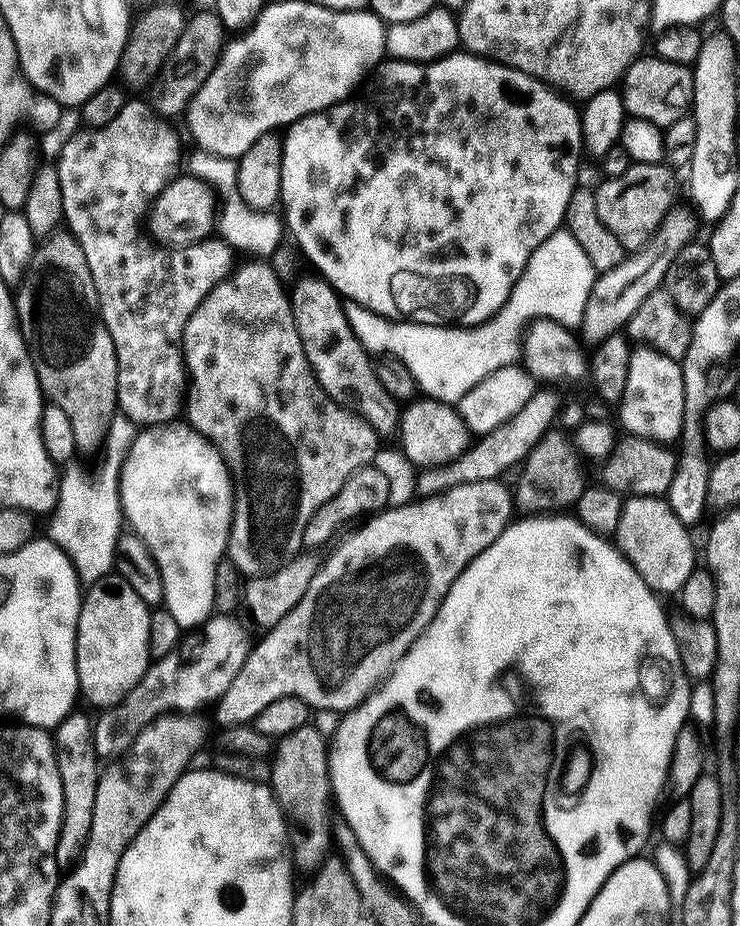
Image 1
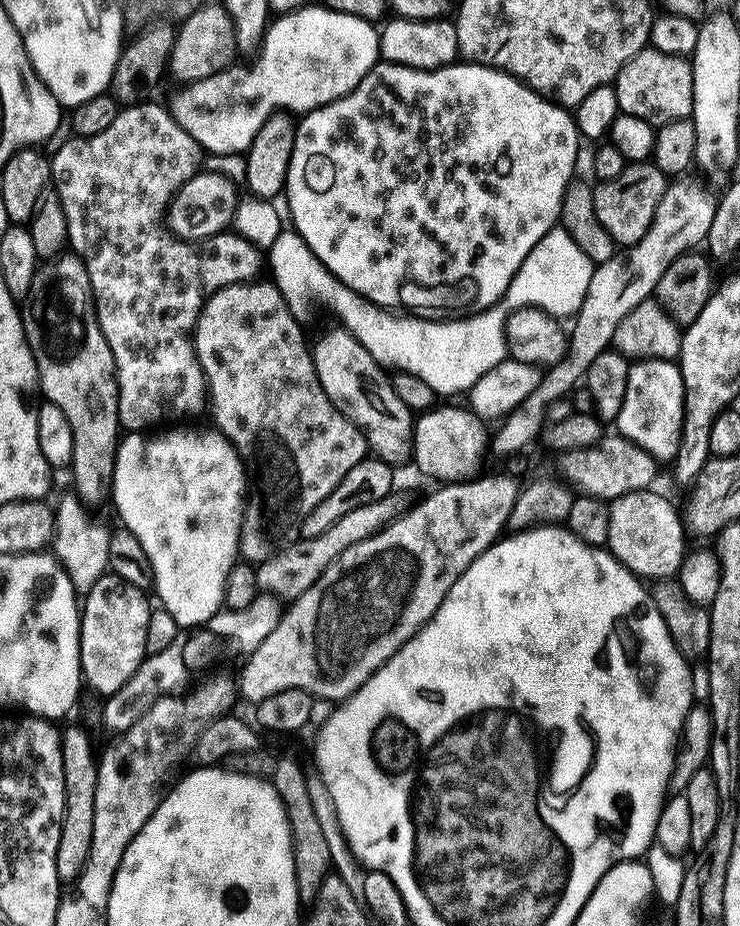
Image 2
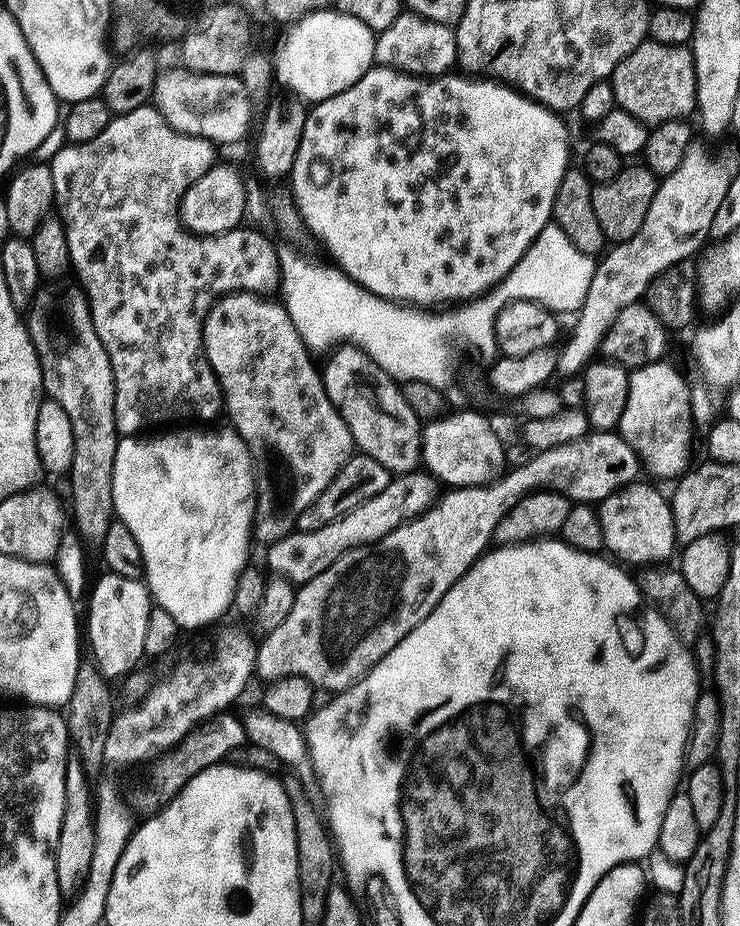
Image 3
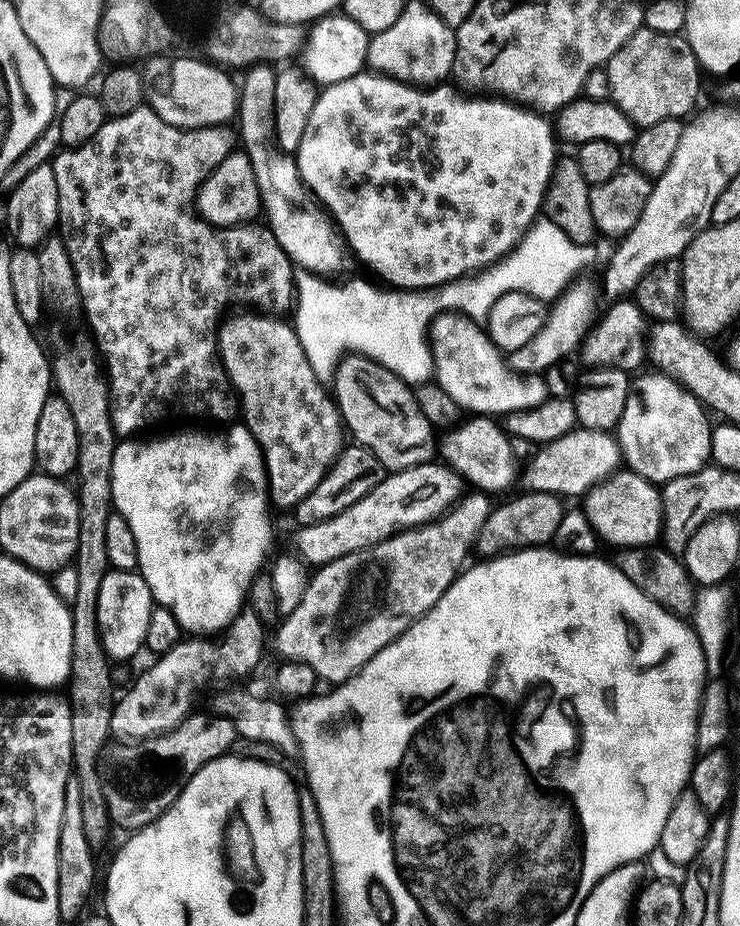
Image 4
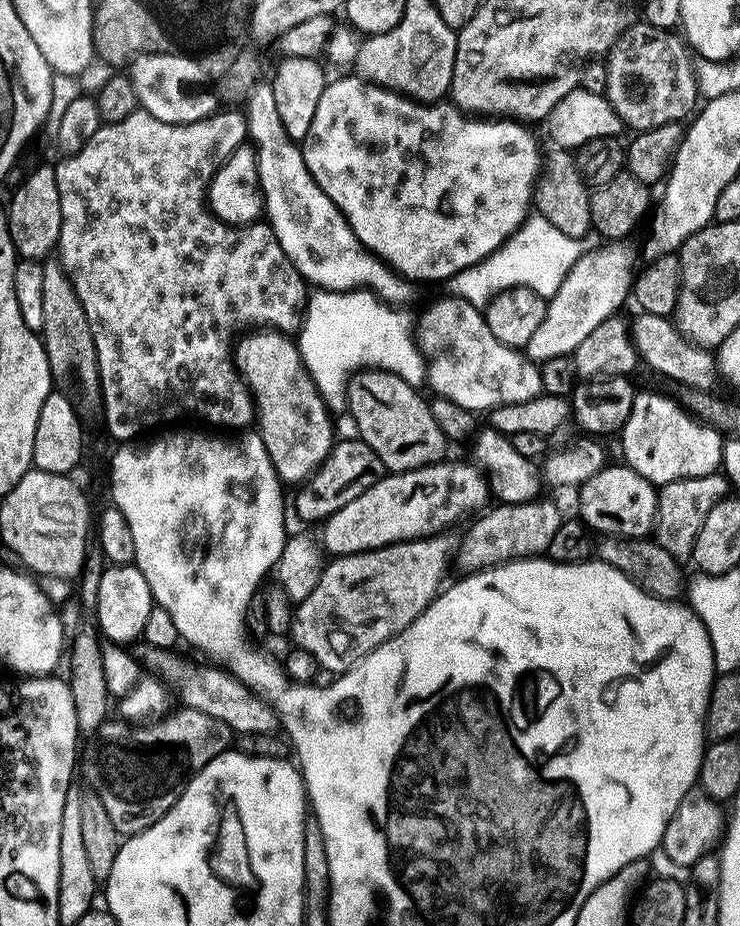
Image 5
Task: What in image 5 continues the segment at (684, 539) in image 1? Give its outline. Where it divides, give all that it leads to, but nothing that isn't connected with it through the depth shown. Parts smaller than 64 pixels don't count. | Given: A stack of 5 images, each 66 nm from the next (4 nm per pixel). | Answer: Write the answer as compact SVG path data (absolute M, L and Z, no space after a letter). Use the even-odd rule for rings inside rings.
M617 462L616 465L605 466L591 476L585 484L579 485L580 512L579 519L588 525L593 533L602 533L605 537L644 538L653 531L656 523L656 497L657 489L646 478L642 478L633 468Z

